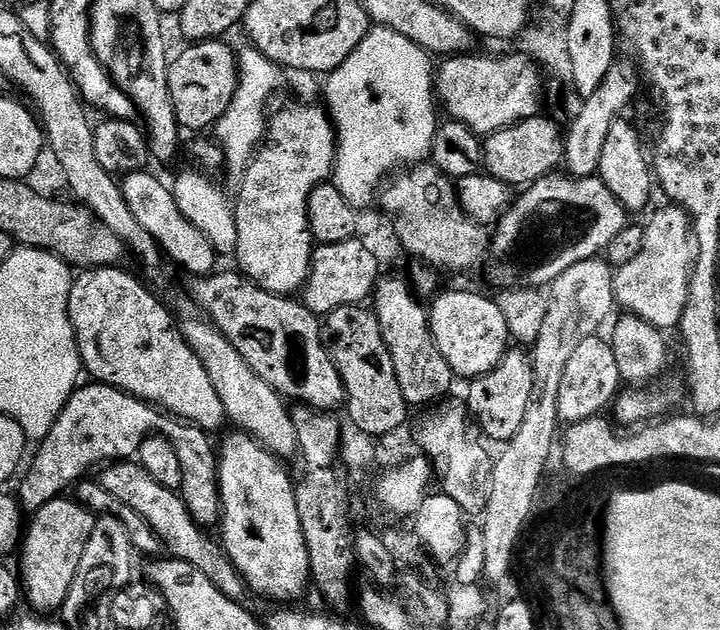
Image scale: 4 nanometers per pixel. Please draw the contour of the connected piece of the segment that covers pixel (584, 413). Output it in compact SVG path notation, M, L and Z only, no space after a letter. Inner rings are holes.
M597 334L586 338L586 342L575 348L570 354L570 362L566 362L566 370L562 377L562 387L558 394L558 418L561 425L567 426L586 422L590 418L601 415L604 407L615 401L622 388L618 362L614 359L614 350L603 335Z

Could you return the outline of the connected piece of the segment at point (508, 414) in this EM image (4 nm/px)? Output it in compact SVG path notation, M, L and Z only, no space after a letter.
M509 347L498 367L485 376L476 377L467 387L466 403L477 429L489 441L507 442L514 438L514 434L518 434L522 421L526 419L526 405L530 403L530 393L534 391L531 355L523 347Z

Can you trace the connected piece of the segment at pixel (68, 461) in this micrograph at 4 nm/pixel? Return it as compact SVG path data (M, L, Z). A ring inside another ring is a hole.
M86 384L77 387L62 414L58 414L50 434L39 441L37 448L40 449L32 460L32 469L19 477L18 499L25 513L35 514L46 502L61 499L71 484L72 487L79 485L81 480L95 473L96 464L131 461L138 452L138 438L149 435L147 418L140 416L136 420L135 399L126 398L125 393L111 384Z

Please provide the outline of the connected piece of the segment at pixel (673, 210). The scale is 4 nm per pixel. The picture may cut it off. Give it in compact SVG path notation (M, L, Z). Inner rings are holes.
M667 206L657 216L648 220L648 225L643 225L644 237L641 250L630 262L615 269L612 289L616 291L616 304L624 307L625 313L642 318L661 330L675 329L682 318L682 310L686 310L688 301L688 287L692 277L694 263L694 241L692 239L692 223L688 215L681 208Z

